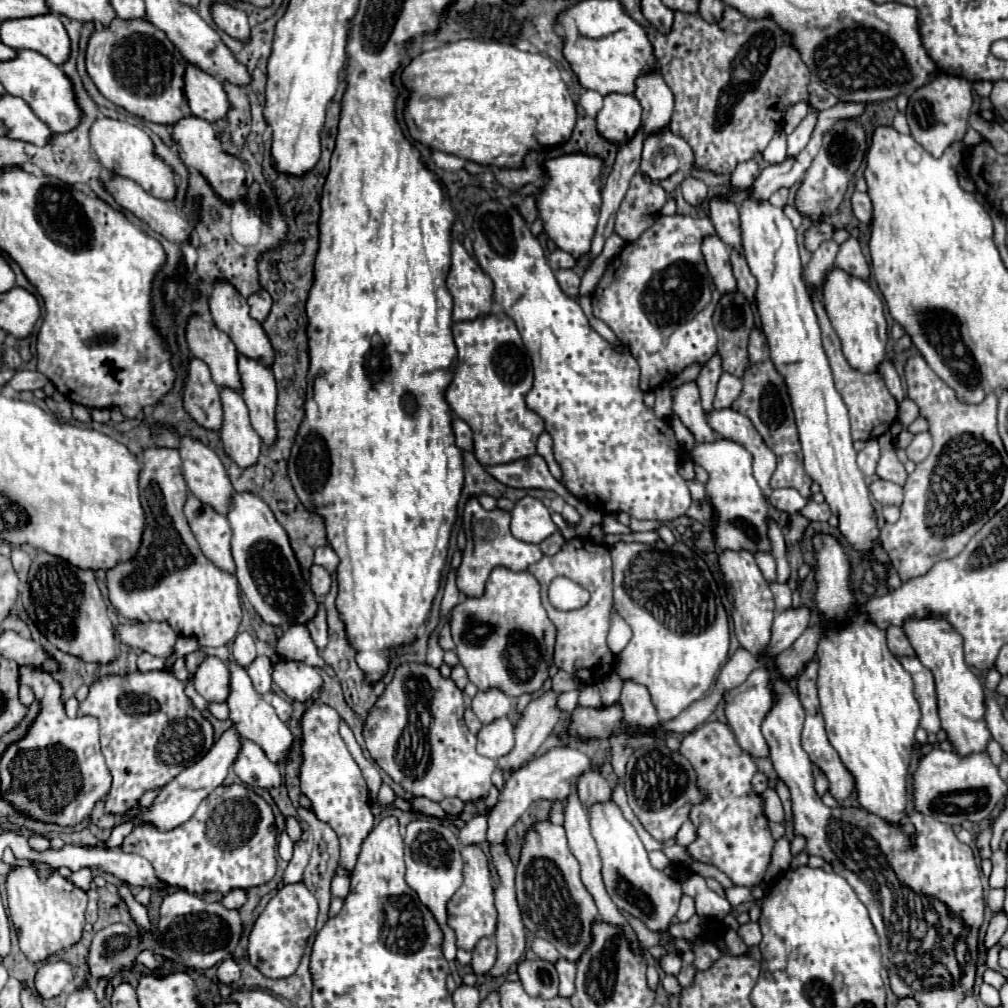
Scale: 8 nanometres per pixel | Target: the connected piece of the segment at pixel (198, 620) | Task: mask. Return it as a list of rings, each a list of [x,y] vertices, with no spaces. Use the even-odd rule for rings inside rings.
[[[147,446],[141,456],[139,472],[139,500],[145,512],[145,530],[141,536],[141,546],[129,562],[121,562],[107,570],[105,584],[109,590],[111,604],[129,620],[139,622],[167,622],[177,634],[195,638],[201,648],[207,646],[227,646],[237,636],[241,624],[241,602],[237,578],[219,566],[215,566],[201,552],[187,520],[183,514],[183,504],[187,498],[187,484],[181,476],[181,458],[175,448]]]

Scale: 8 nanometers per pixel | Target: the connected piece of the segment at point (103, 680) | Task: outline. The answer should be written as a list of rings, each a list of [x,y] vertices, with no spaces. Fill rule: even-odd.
[[[167,670],[135,672],[135,674],[107,674],[91,682],[89,696],[81,702],[79,714],[89,714],[99,720],[101,726],[101,752],[107,760],[107,768],[113,776],[111,790],[105,794],[107,814],[125,814],[147,790],[159,790],[187,766],[193,766],[213,746],[213,726],[191,704],[183,692],[185,682],[177,680]]]

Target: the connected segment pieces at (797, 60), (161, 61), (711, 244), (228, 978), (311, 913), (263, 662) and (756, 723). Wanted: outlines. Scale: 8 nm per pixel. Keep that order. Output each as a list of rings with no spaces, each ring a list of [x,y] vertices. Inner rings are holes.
[[[727,6],[723,18],[709,24],[697,12],[687,14],[677,10],[673,26],[667,34],[651,28],[647,36],[661,74],[675,96],[675,110],[669,128],[693,148],[697,168],[731,174],[739,162],[765,150],[771,136],[781,126],[783,112],[791,104],[807,100],[809,70],[801,60],[799,50],[793,46],[791,34],[787,34],[773,18],[753,20],[743,16],[737,8]]]
[[[115,18],[109,26],[97,26],[87,42],[85,66],[107,100],[143,120],[171,126],[179,118],[191,114],[183,94],[183,72],[187,62],[171,40],[147,20]]]
[[[715,234],[705,236],[703,244],[701,244],[701,252],[705,256],[705,264],[707,270],[717,286],[717,290],[721,294],[725,294],[727,290],[735,290],[737,282],[733,278],[731,272],[731,262],[729,262],[729,246],[723,244],[723,240]]]
[[[233,958],[223,960],[223,962],[219,964],[219,968],[217,968],[217,978],[219,978],[219,982],[223,982],[223,984],[233,984],[233,982],[239,980],[239,976],[241,976],[241,970],[239,970],[239,966],[235,964]]]
[[[303,882],[297,884],[285,884],[265,906],[265,910],[259,914],[251,934],[249,934],[249,946],[247,946],[247,960],[251,966],[255,966],[263,976],[271,980],[289,978],[295,974],[301,956],[305,952],[307,940],[315,930],[315,918],[317,918],[317,900],[309,892],[309,888]]]
[[[257,656],[255,662],[247,668],[251,680],[253,680],[253,686],[259,694],[267,696],[271,692],[271,686],[273,686],[273,678],[271,678],[271,660],[267,656]]]
[[[757,668],[757,670],[753,670],[753,672],[749,674],[749,678],[747,678],[743,684],[727,690],[725,696],[723,696],[725,716],[727,716],[727,722],[729,722],[729,726],[731,726],[731,730],[733,730],[739,746],[741,746],[745,752],[749,752],[751,756],[759,756],[759,758],[765,758],[765,756],[769,754],[769,748],[767,748],[765,738],[763,738],[761,728],[759,728],[763,716],[765,716],[765,714],[769,712],[769,708],[773,706],[773,696],[771,696],[771,692],[767,690],[767,682],[769,682],[769,672],[767,672],[765,668]]]

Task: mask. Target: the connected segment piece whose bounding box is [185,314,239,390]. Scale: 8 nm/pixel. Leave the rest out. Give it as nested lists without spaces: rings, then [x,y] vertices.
[[[195,314],[187,322],[185,338],[193,356],[201,358],[209,366],[219,388],[229,386],[239,390],[239,372],[235,366],[237,348],[225,332],[221,332],[213,322],[207,322]]]

